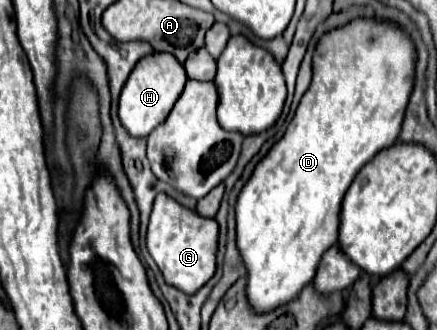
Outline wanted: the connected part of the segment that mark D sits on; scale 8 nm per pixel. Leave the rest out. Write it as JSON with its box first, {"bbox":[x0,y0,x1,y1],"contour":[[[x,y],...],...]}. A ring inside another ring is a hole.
{"bbox":[237,18,417,312],"contour":[[[357,18],[351,24],[343,24],[339,28],[329,30],[327,34],[323,34],[317,42],[315,54],[313,54],[313,82],[309,86],[309,90],[303,94],[297,112],[293,116],[293,120],[289,122],[283,138],[279,142],[275,142],[271,146],[271,150],[259,160],[259,164],[255,166],[249,182],[243,186],[239,200],[237,200],[237,248],[241,250],[245,268],[247,268],[247,298],[253,306],[255,312],[269,312],[281,304],[287,304],[289,300],[293,300],[303,286],[307,286],[313,278],[315,278],[315,270],[317,264],[323,256],[323,252],[327,248],[331,248],[337,242],[337,232],[339,232],[339,214],[341,214],[341,202],[343,196],[347,192],[347,188],[351,186],[355,174],[375,156],[375,152],[395,144],[395,140],[399,138],[401,132],[401,124],[405,118],[405,108],[413,90],[413,80],[415,80],[415,62],[417,62],[417,50],[415,44],[411,40],[411,36],[397,24],[397,22],[387,22],[387,20],[375,20],[375,18]]]}

